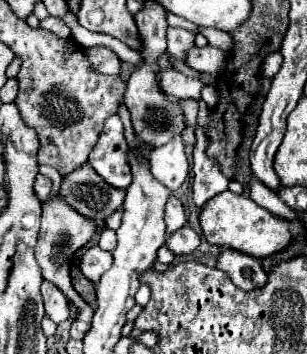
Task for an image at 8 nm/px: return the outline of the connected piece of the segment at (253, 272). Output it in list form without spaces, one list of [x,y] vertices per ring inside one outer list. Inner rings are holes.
[[[235,250],[221,252],[217,268],[223,270],[241,290],[257,290],[267,282],[267,272],[263,270],[261,262],[243,252]]]

